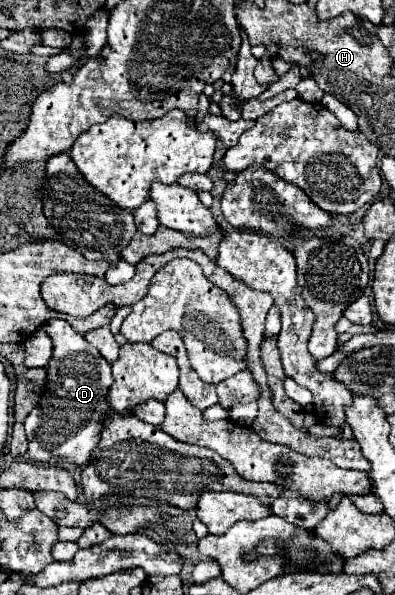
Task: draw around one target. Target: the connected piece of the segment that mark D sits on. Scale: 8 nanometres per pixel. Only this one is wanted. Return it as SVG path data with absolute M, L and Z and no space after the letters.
M49 320L45 322L45 330L53 338L53 358L47 364L47 394L25 420L25 432L29 438L27 454L33 462L41 464L65 460L75 466L85 466L99 442L101 418L111 412L105 402L109 382L113 382L111 364L101 358L99 350L89 346L69 322Z

